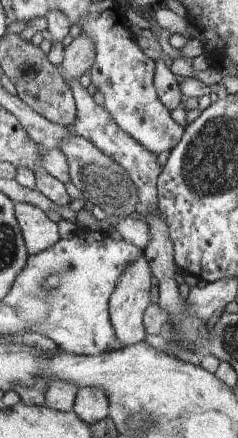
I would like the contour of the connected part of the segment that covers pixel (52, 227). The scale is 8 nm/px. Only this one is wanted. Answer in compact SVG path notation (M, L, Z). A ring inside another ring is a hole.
M26 202L17 203L16 216L24 233L25 245L29 247L31 254L37 254L52 247L59 240L58 225L42 208Z

